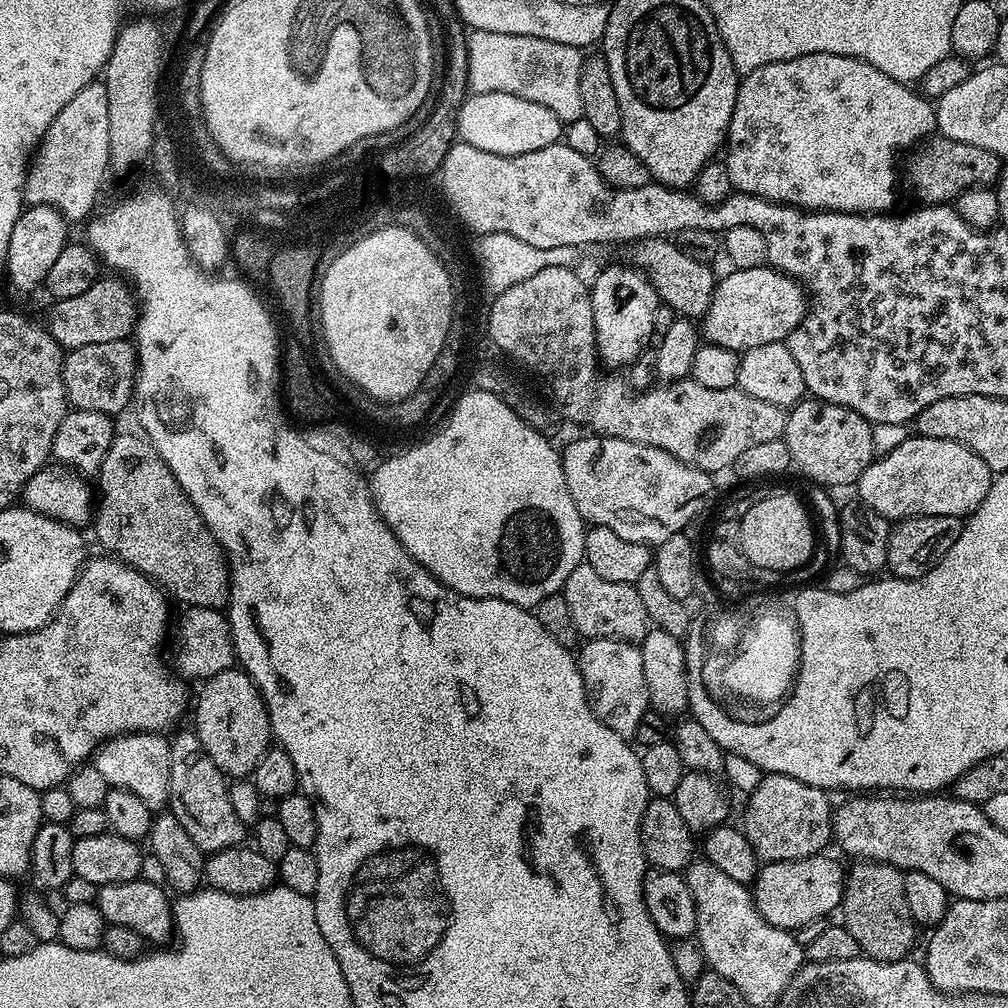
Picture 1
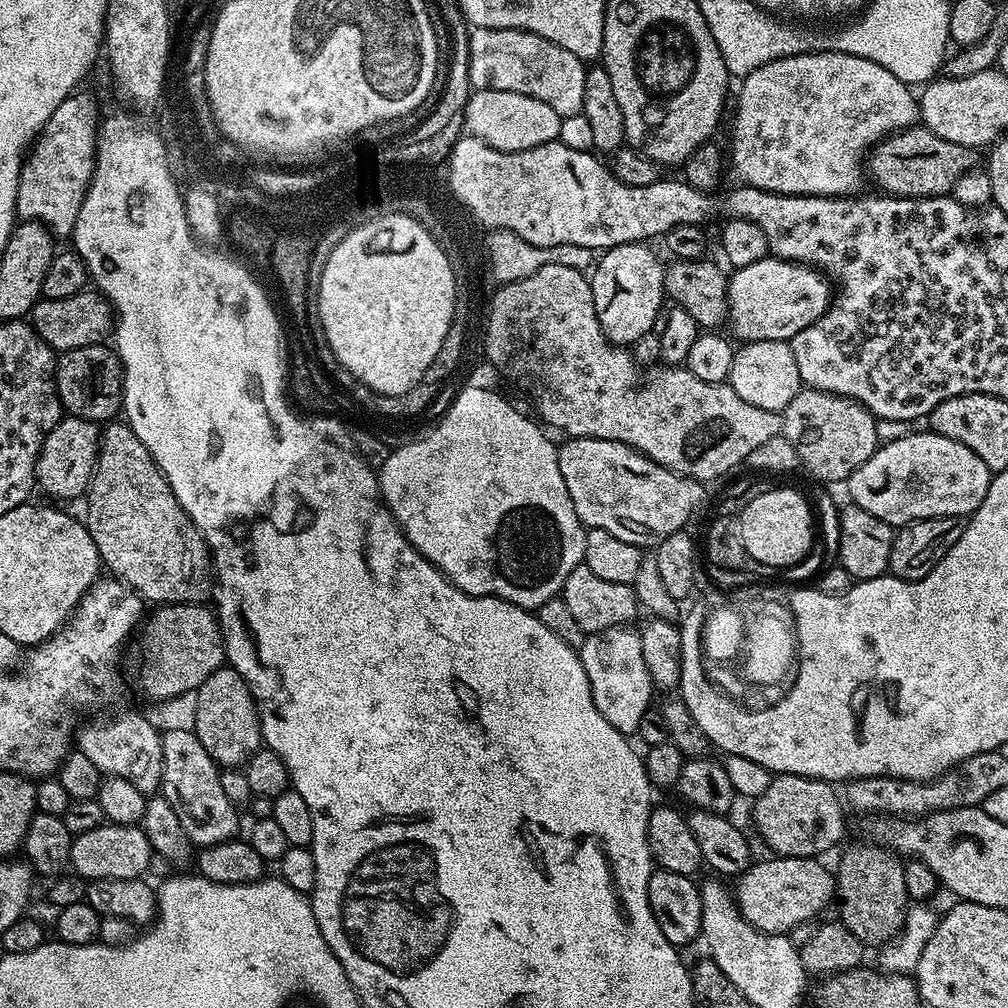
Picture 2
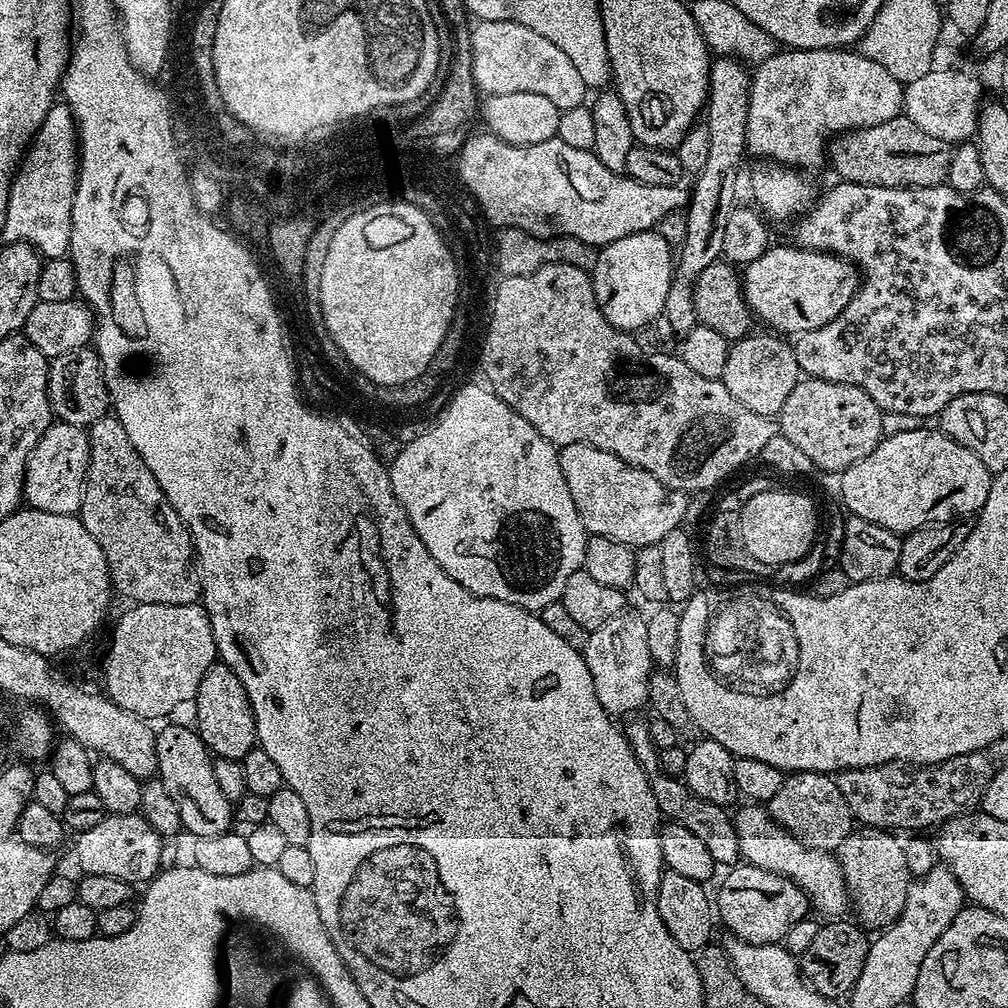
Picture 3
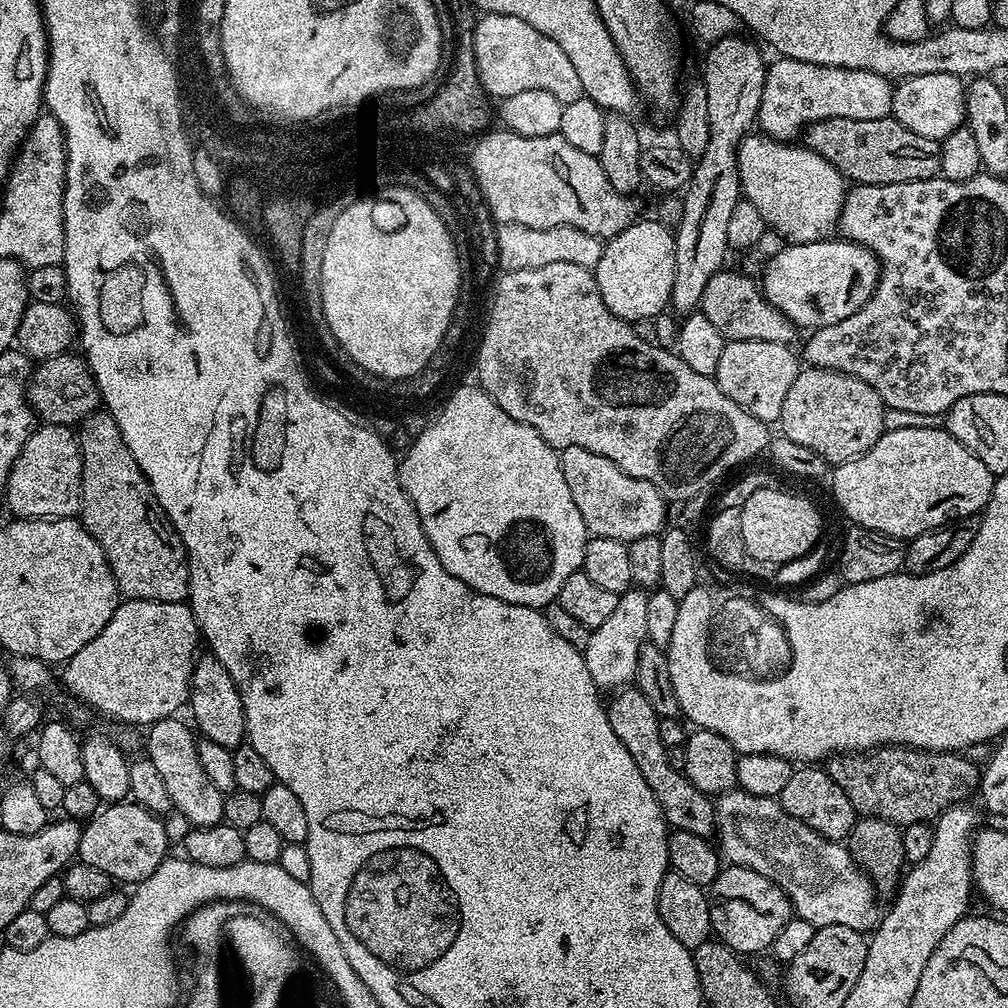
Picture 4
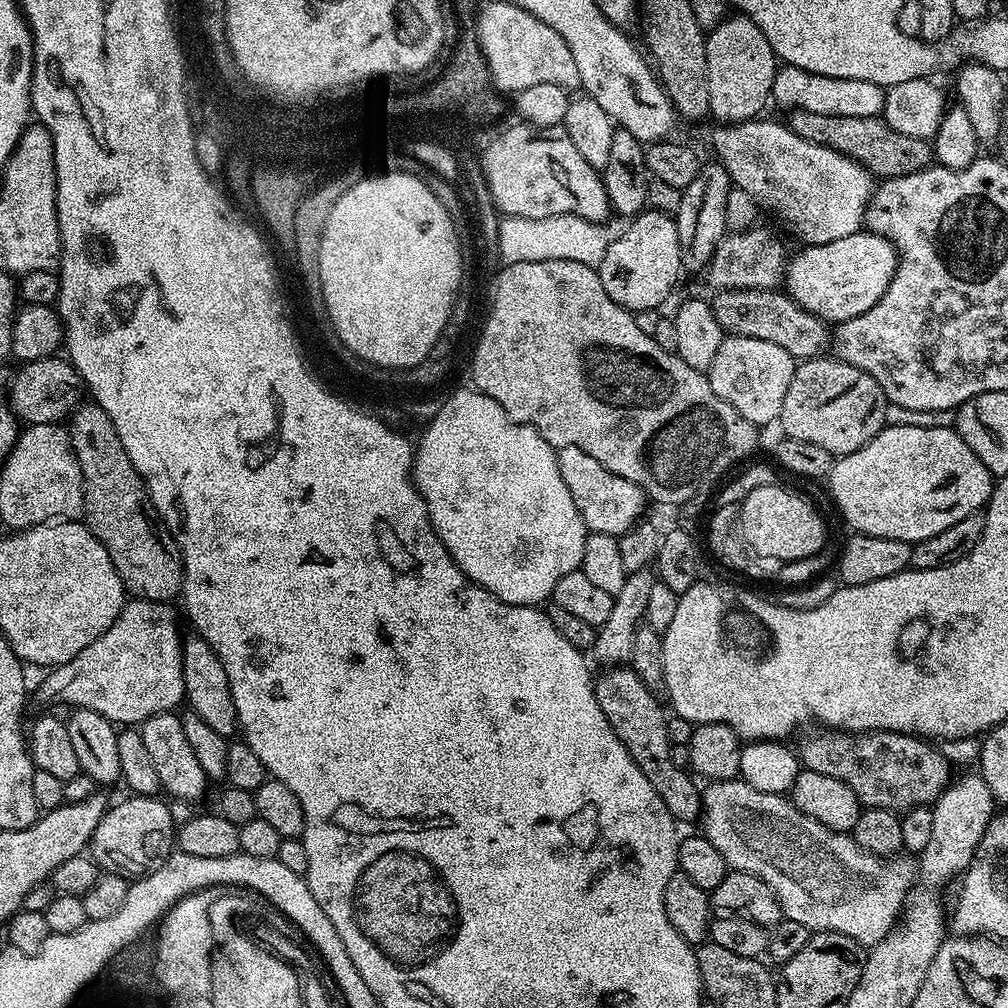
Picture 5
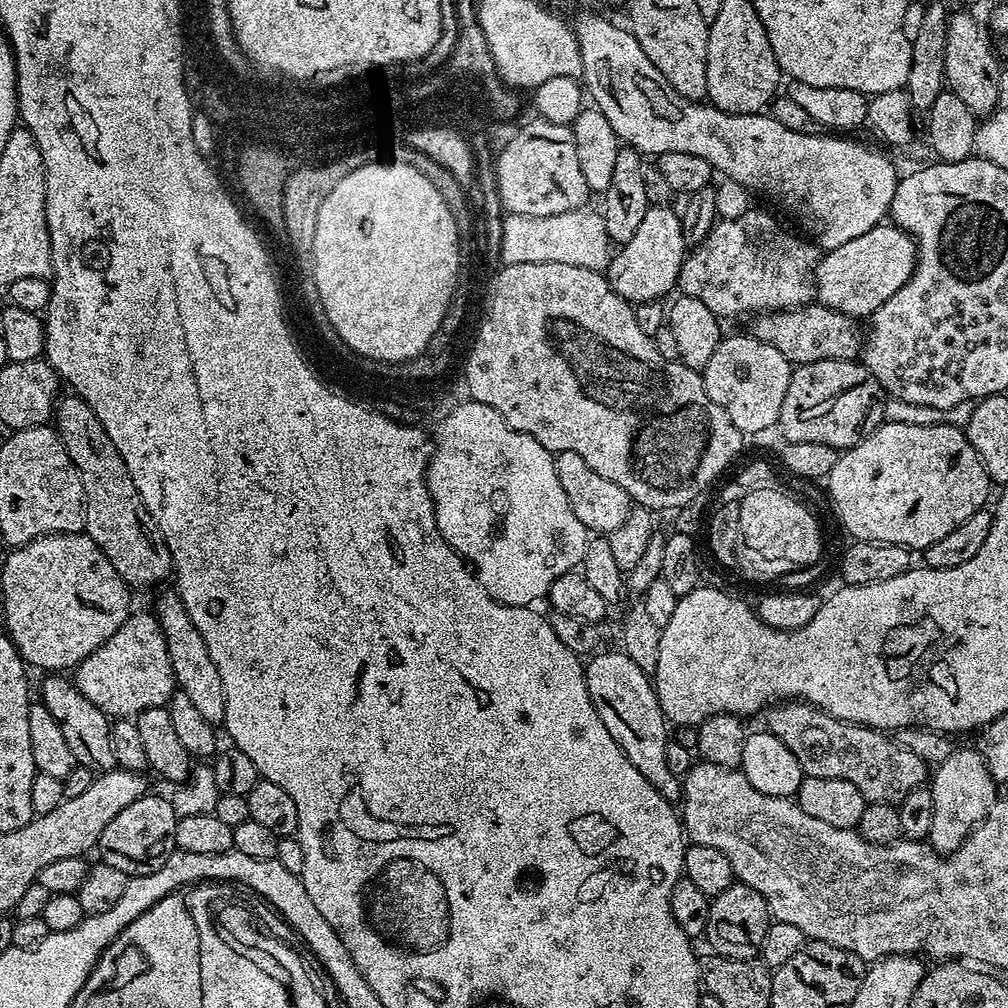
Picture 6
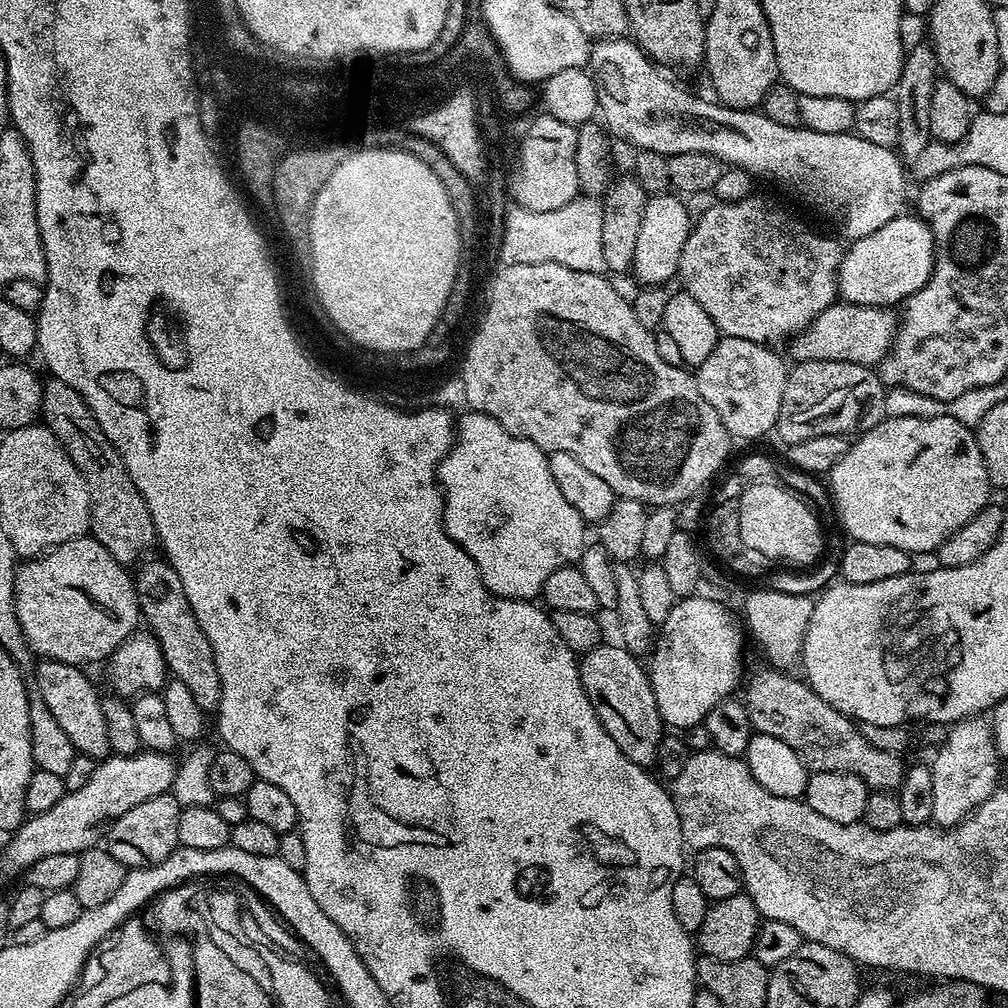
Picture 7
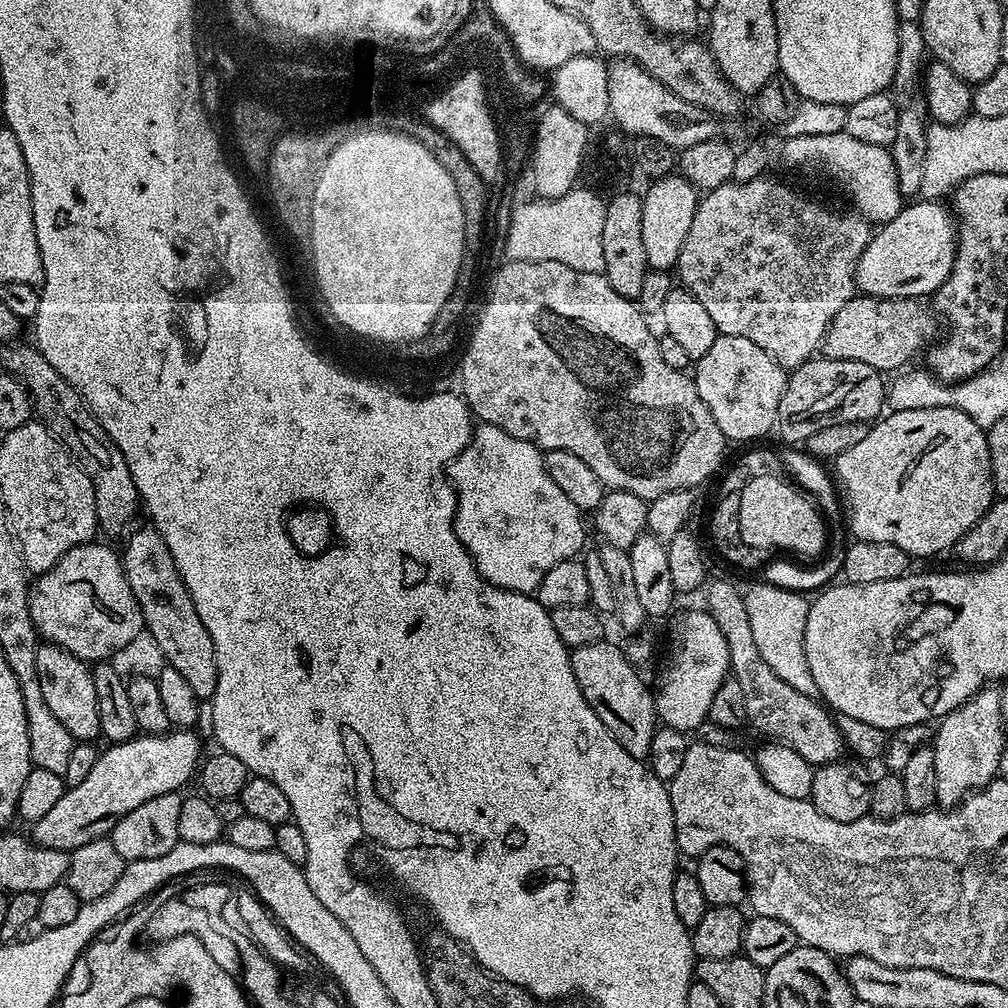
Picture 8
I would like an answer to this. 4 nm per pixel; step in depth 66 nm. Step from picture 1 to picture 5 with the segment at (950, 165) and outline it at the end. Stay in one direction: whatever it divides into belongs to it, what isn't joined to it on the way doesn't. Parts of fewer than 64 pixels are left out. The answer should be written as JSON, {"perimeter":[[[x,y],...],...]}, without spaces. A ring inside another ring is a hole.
{"perimeter":[[[805,108],[791,109],[787,116],[787,126],[791,132],[798,134],[798,138],[806,138],[806,142],[814,142],[814,146],[826,146],[830,150],[841,152],[876,178],[914,174],[929,167],[934,160],[932,145],[929,141],[898,134],[880,118],[871,116],[850,118],[849,116],[818,114]]]}

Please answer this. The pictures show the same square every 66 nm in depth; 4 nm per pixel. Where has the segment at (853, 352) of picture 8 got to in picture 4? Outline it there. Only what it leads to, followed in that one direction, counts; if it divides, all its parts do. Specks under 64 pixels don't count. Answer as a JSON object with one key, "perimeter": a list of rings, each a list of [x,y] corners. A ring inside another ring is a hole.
{"perimeter":[[[721,270],[715,272],[706,282],[706,290],[702,294],[698,310],[722,334],[725,341],[729,340],[761,340],[762,342],[778,342],[791,345],[792,339],[798,335],[798,329],[782,310],[778,310],[769,302],[762,291],[761,285],[756,284],[748,276],[738,272]]]}

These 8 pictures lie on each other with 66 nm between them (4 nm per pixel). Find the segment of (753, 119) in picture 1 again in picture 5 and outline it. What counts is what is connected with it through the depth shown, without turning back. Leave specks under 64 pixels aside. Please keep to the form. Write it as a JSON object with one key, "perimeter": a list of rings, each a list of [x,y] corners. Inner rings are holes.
{"perimeter":[[[781,67],[774,78],[772,100],[780,103],[784,110],[805,108],[818,114],[849,116],[850,118],[879,117],[884,110],[885,89],[872,82],[826,78],[810,74],[801,68]]]}

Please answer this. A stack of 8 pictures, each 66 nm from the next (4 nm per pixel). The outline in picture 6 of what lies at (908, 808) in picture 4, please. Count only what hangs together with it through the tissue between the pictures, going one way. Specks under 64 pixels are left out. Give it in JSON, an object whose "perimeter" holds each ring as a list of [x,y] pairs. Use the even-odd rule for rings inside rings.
{"perimeter":[[[785,704],[788,704],[785,708],[776,706],[771,709],[772,717],[766,728],[786,742],[794,758],[798,758],[798,766],[802,766],[805,776],[842,778],[842,782],[858,786],[867,803],[895,805],[899,805],[910,790],[921,787],[929,779],[930,768],[923,758],[900,746],[891,735],[834,718],[815,704]]]}

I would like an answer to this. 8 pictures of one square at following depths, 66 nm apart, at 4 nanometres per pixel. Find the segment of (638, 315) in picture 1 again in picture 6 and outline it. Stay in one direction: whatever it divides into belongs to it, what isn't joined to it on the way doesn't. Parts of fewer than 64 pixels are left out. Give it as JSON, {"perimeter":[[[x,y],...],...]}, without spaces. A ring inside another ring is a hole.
{"perimeter":[[[649,206],[646,218],[642,218],[638,230],[634,230],[634,238],[622,245],[606,269],[612,289],[633,305],[644,304],[647,300],[660,300],[671,288],[677,287],[686,245],[680,217],[675,211],[672,213],[672,210],[668,206]]]}

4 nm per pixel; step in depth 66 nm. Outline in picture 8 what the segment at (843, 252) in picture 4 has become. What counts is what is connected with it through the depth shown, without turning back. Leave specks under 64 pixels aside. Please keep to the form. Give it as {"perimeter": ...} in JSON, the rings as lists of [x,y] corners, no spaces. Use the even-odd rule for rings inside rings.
{"perimeter":[[[923,198],[905,203],[893,220],[875,229],[856,267],[856,286],[863,295],[891,300],[928,298],[944,285],[956,261],[958,224],[942,205]]]}

